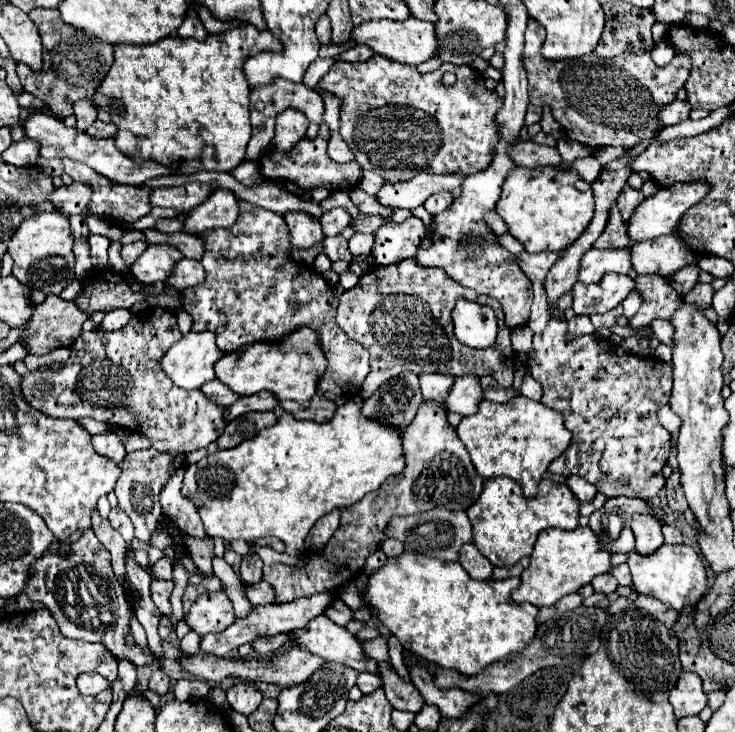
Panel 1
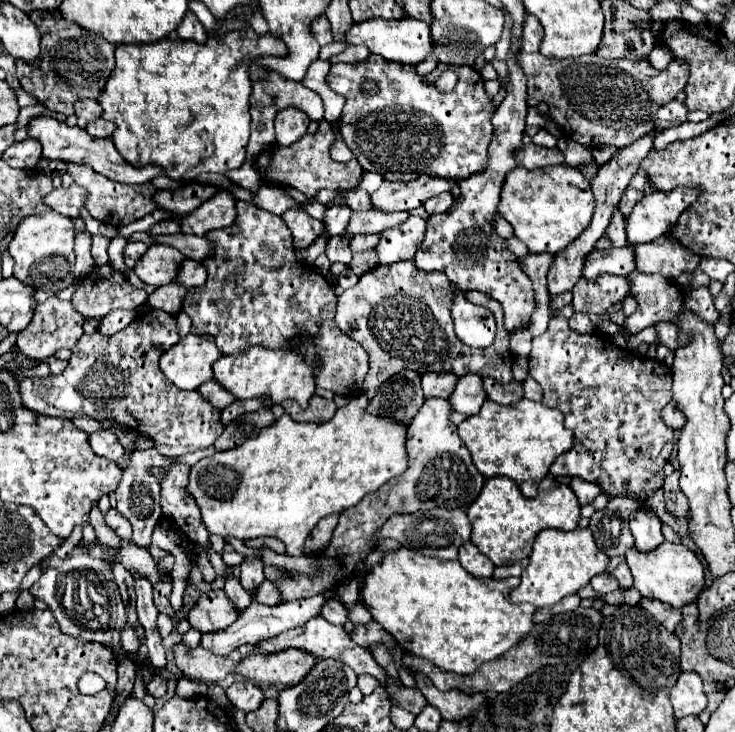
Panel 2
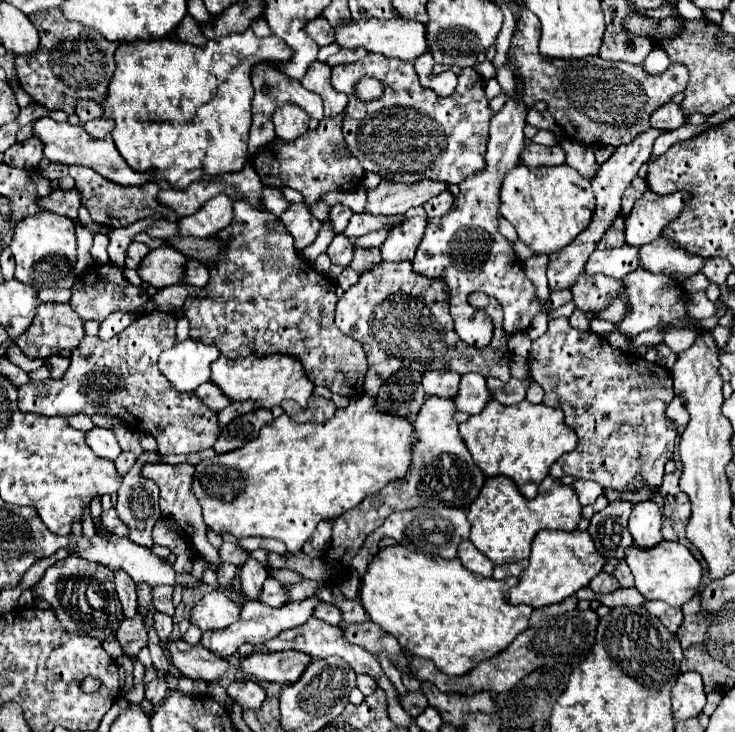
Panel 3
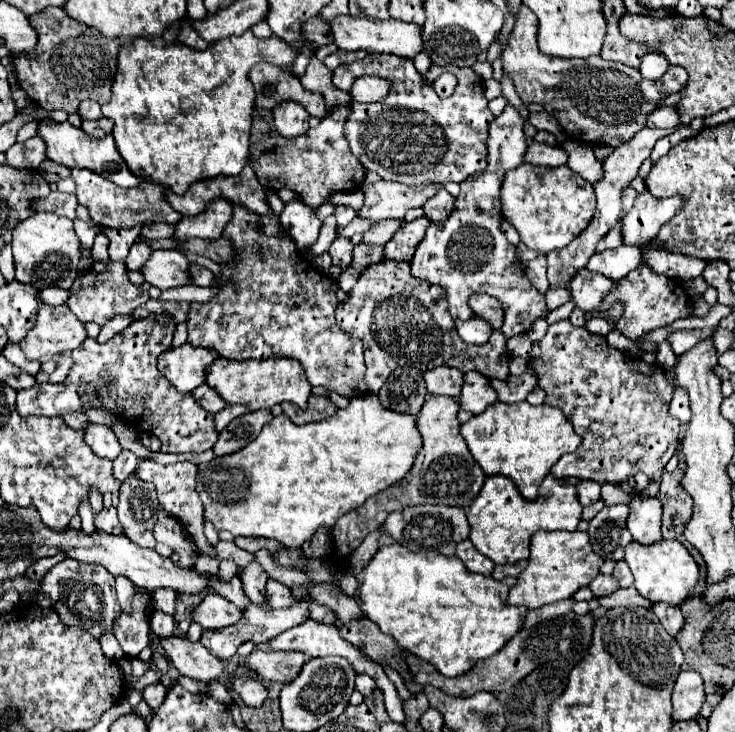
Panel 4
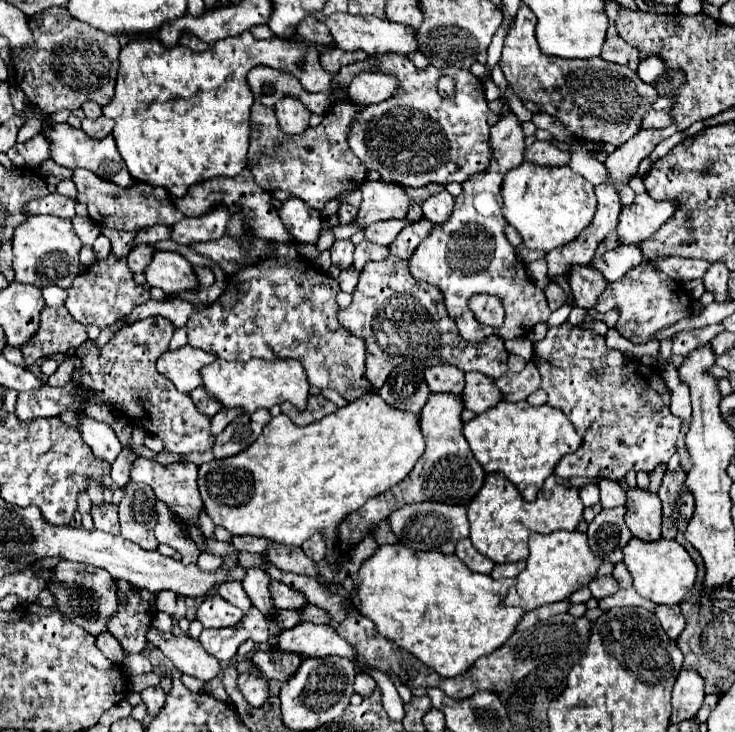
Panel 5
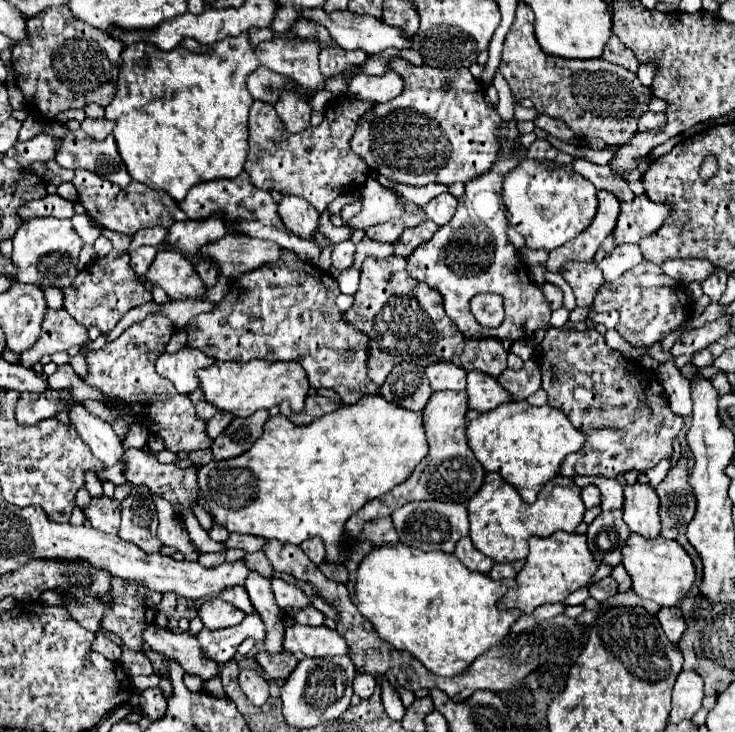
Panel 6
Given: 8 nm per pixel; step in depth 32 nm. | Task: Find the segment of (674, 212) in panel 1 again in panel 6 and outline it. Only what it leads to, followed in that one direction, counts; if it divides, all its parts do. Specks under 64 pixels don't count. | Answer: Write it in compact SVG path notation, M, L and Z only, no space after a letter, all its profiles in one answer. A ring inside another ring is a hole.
M646 194L634 196L632 202L622 202L620 216L612 234L614 242L638 244L642 238L658 230L668 214L670 208L666 208L664 204L654 204Z

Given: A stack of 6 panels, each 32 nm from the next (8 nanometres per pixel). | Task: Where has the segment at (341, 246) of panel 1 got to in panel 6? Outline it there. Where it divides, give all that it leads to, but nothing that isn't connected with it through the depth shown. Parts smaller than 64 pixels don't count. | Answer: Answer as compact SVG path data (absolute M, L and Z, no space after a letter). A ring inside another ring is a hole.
M350 240L336 244L334 252L332 252L332 268L336 268L336 270L350 268L354 264L354 252L356 252L356 246Z

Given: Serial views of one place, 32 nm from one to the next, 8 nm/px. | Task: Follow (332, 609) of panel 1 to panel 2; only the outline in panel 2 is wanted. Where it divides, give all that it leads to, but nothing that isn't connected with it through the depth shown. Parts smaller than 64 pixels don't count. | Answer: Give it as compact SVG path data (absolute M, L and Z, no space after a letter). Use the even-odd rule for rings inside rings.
M326 602L324 606L322 606L322 610L320 610L320 616L324 618L324 620L328 620L330 624L338 624L338 626L342 626L344 622L346 622L346 608L340 604L340 602Z

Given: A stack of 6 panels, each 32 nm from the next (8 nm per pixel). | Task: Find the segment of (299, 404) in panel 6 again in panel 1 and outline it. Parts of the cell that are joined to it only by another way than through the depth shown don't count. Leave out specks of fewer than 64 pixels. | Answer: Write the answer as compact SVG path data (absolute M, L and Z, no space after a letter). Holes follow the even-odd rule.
M300 328L282 338L278 344L250 344L250 348L242 348L242 352L224 354L214 364L216 378L238 396L254 396L266 390L272 392L276 400L290 398L306 408L310 398L316 394L318 376L326 366L326 358L322 358L322 350L318 348L316 340L316 332L310 332L310 328Z

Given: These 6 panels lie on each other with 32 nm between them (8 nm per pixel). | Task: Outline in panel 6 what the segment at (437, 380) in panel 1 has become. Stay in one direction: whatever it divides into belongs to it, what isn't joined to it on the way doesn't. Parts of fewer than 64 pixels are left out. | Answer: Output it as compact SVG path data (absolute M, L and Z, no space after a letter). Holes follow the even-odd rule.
M450 362L430 364L426 368L426 376L428 376L434 392L438 392L438 390L460 392L466 388L466 370L456 364L450 364Z

